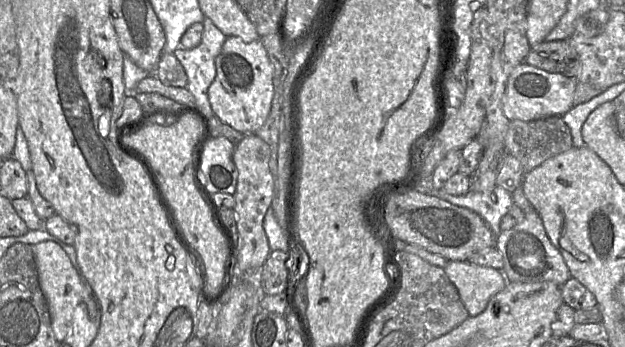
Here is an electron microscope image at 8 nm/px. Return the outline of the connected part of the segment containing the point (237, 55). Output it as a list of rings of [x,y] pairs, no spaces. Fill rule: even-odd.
[[[228,36],[215,59],[216,77],[208,89],[214,115],[243,134],[254,134],[266,121],[274,96],[273,66],[261,39],[245,42]]]

